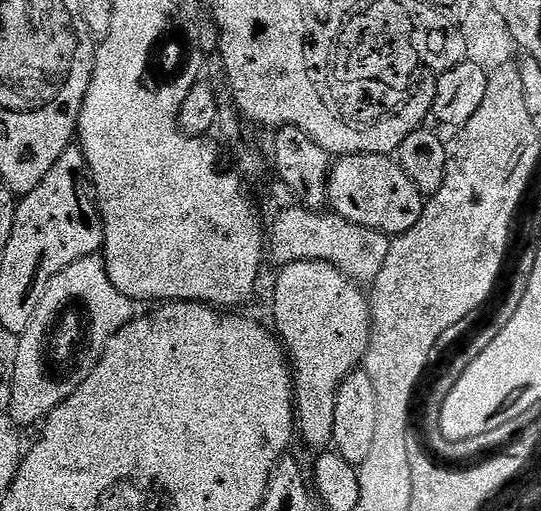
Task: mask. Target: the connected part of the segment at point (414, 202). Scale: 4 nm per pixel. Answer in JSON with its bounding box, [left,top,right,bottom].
[328,155,425,236]

